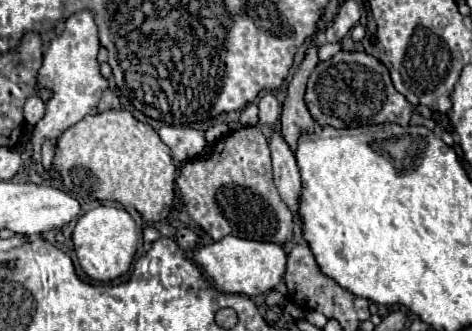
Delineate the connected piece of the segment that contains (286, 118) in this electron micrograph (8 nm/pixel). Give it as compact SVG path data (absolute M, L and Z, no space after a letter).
M312 44L300 64L300 68L296 70L296 74L292 76L292 82L288 84L288 94L282 106L282 116L280 116L280 128L282 128L282 136L284 140L292 146L292 150L296 150L296 140L300 136L302 130L314 130L316 122L308 112L308 106L304 102L304 90L306 90L306 82L310 72L316 68L318 64L318 48L316 44Z

